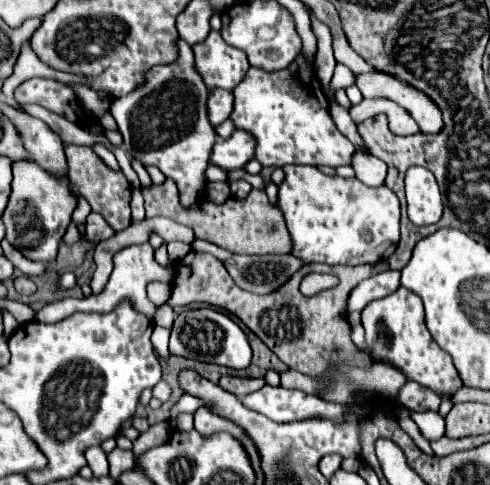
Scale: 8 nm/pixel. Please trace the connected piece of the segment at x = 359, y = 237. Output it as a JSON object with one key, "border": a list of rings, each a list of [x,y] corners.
{"border":[[[286,166],[284,182],[278,186],[278,206],[284,212],[286,228],[292,238],[292,256],[298,260],[312,264],[376,264],[394,254],[394,248],[400,240],[400,202],[398,196],[386,188],[370,188],[362,184],[358,178],[342,178],[342,176],[324,176],[314,166]]]}

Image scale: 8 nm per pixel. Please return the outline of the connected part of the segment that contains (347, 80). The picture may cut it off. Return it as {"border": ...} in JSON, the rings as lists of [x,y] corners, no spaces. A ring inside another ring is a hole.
{"border":[[[338,64],[338,68],[334,70],[334,76],[330,80],[330,92],[328,92],[328,98],[334,100],[336,96],[336,90],[340,88],[348,88],[354,84],[354,74],[350,72],[350,68],[346,68],[344,64]]]}

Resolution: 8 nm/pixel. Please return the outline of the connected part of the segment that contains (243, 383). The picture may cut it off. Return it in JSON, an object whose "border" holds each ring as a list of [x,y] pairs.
{"border":[[[222,376],[222,388],[232,392],[238,398],[258,390],[264,386],[264,378],[236,378],[236,376]]]}

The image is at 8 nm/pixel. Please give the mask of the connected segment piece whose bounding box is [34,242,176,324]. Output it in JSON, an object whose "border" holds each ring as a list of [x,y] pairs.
{"border":[[[148,242],[146,244],[134,244],[134,246],[128,246],[128,248],[122,248],[118,254],[114,254],[114,270],[110,274],[108,286],[104,288],[104,292],[100,296],[88,296],[84,300],[74,300],[74,298],[56,300],[52,304],[46,304],[42,310],[38,310],[34,320],[50,324],[50,322],[58,322],[64,316],[70,316],[74,312],[110,312],[114,308],[114,304],[118,304],[122,298],[129,299],[138,312],[142,312],[142,314],[153,320],[157,307],[147,297],[147,284],[152,281],[172,284],[175,275],[176,268],[174,264],[160,266],[154,260],[154,248],[150,248]]]}

